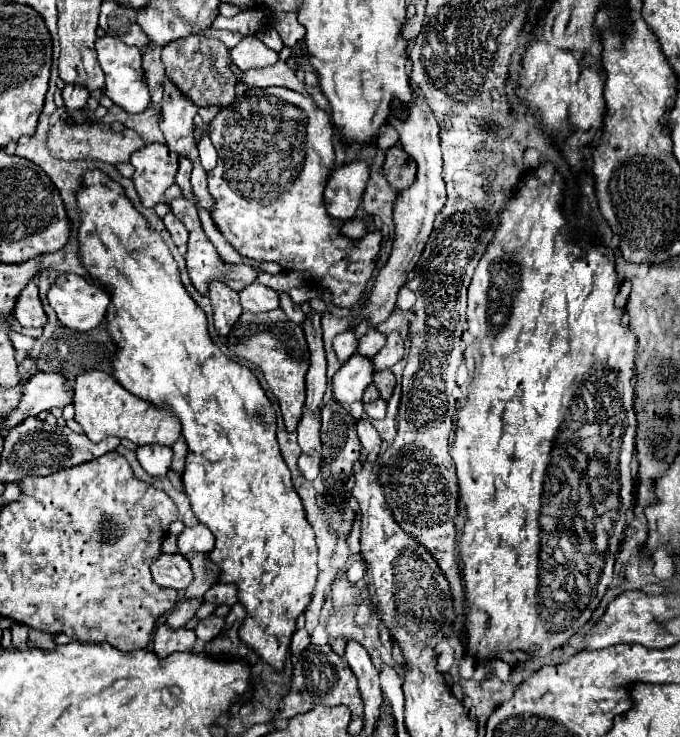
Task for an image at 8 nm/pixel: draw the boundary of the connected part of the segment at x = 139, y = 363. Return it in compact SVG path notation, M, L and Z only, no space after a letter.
M92 170L84 174L78 206L82 216L78 230L80 258L92 278L96 278L112 298L106 326L120 348L112 360L112 376L130 394L150 400L154 406L166 404L168 412L182 422L182 436L188 444L188 458L182 474L184 492L190 498L196 518L216 536L216 546L208 552L208 558L220 568L218 580L234 584L238 588L238 600L246 608L248 618L240 626L240 638L276 672L282 672L290 652L290 638L296 630L296 618L304 614L312 602L318 578L318 550L314 530L310 530L298 492L292 486L290 470L282 462L276 442L274 406L258 378L246 366L232 362L210 340L206 314L182 286L176 260L164 240L148 230L146 218L126 198L124 188L102 170Z

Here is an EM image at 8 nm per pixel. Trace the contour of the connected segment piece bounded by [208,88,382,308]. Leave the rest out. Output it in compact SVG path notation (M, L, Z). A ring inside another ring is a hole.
M252 88L240 100L234 100L232 106L220 108L208 122L208 128L214 148L218 150L218 164L208 172L208 192L214 198L212 220L222 236L242 258L276 262L284 270L310 272L312 278L318 280L318 286L332 294L334 306L354 308L374 278L382 232L374 230L364 238L352 240L342 236L342 220L334 220L326 214L322 192L336 160L330 116L306 94L286 88Z

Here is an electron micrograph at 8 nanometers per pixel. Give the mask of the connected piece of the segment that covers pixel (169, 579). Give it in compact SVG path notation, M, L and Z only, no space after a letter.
M160 554L160 558L152 564L152 578L164 588L186 590L192 582L192 570L182 554Z

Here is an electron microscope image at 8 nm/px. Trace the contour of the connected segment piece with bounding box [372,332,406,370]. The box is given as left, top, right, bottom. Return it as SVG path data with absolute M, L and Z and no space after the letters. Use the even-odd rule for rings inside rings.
M392 332L392 334L388 334L388 342L386 342L386 346L372 358L372 362L374 362L374 368L376 370L384 370L384 368L390 368L390 366L394 366L396 362L400 362L402 358L404 358L404 340L402 340L402 336L398 334L398 332Z

